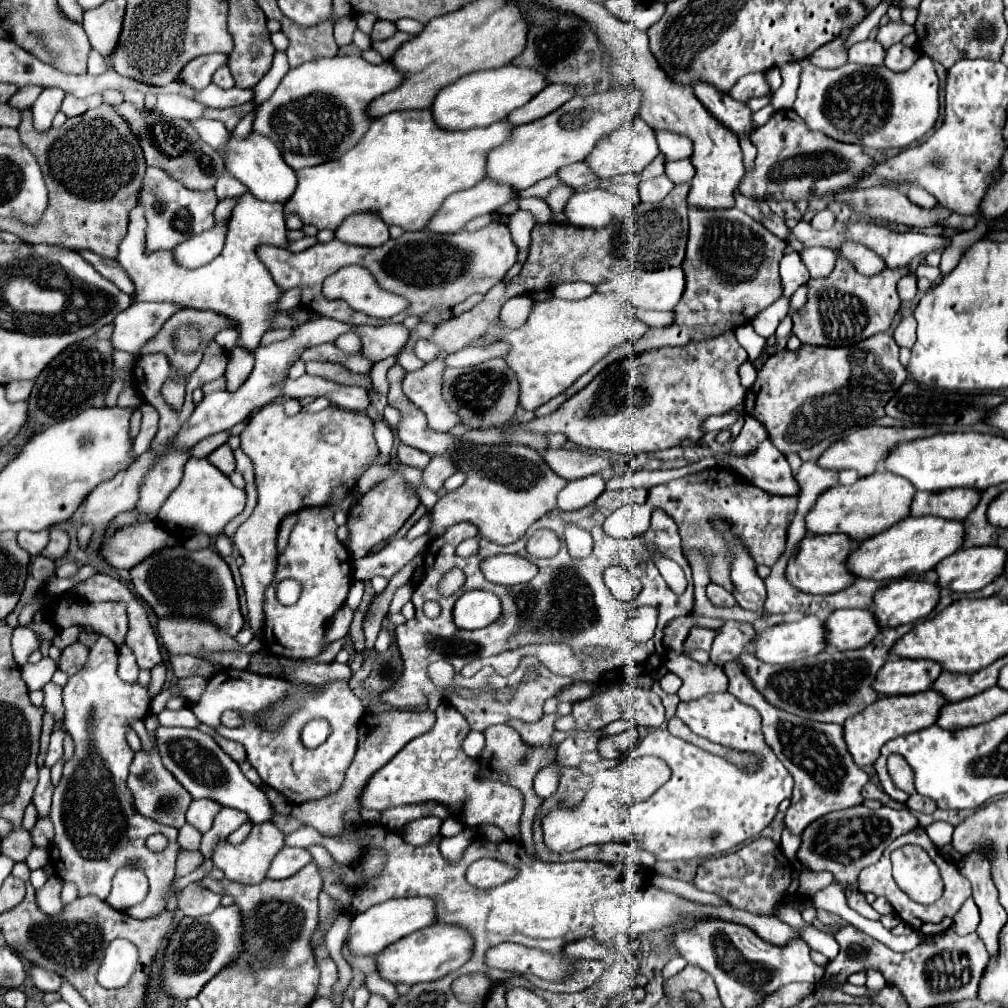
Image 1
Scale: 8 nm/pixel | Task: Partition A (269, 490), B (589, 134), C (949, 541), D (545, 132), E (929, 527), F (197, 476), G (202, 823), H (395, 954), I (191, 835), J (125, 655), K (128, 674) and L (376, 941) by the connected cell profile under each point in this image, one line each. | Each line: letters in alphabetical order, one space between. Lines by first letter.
A
B D
C E
F
G
H
I
J K
L

